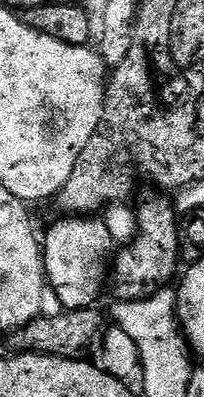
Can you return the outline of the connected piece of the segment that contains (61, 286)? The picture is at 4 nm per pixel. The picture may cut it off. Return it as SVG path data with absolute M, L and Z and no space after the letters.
M62 216L59 222L44 234L42 258L46 261L46 281L58 297L62 310L88 310L102 294L102 285L108 282L108 267L115 253L114 234L98 216Z

